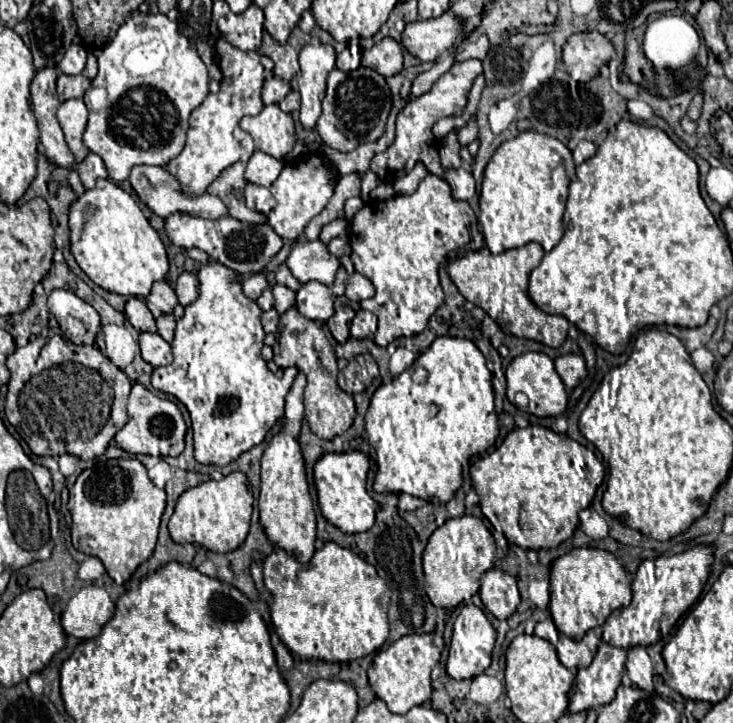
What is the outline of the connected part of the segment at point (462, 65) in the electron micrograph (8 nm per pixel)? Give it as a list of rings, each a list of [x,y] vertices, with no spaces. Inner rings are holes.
[[[463,60],[463,62],[455,62],[451,66],[449,72],[445,72],[429,92],[425,92],[423,96],[411,100],[397,116],[397,134],[395,134],[395,142],[393,146],[389,146],[385,152],[375,154],[371,160],[371,170],[377,174],[379,180],[383,180],[385,184],[393,184],[397,178],[409,174],[413,170],[413,166],[417,162],[423,162],[425,168],[435,174],[441,176],[443,180],[447,180],[447,184],[451,186],[453,198],[455,200],[471,201],[476,196],[476,182],[473,180],[473,174],[463,170],[463,168],[445,168],[439,160],[439,144],[441,140],[433,134],[433,124],[441,118],[447,116],[459,116],[465,108],[467,102],[467,94],[471,90],[471,84],[475,80],[477,74],[481,74],[481,60]]]

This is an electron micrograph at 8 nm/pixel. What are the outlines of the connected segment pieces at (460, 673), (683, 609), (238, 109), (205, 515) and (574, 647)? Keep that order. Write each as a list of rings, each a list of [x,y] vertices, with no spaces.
[[[473,604],[465,606],[455,620],[449,658],[447,658],[447,674],[453,680],[465,680],[465,678],[475,678],[475,676],[483,674],[491,664],[493,644],[495,644],[495,630],[493,630],[491,622],[487,620],[485,612]]]
[[[705,544],[691,546],[681,554],[645,560],[637,568],[633,580],[633,600],[627,608],[619,608],[603,624],[603,642],[629,650],[633,646],[651,646],[667,638],[680,618],[698,603],[713,564],[713,548]]]
[[[197,34],[199,40],[213,44],[221,58],[221,72],[223,80],[217,94],[209,94],[199,108],[191,112],[189,118],[189,130],[187,130],[187,142],[183,152],[173,158],[169,164],[165,164],[165,170],[175,176],[181,184],[181,192],[187,196],[201,196],[207,192],[209,184],[231,164],[235,162],[247,162],[251,154],[255,152],[253,138],[239,128],[239,120],[243,116],[257,116],[263,108],[261,102],[261,86],[267,78],[267,70],[259,62],[257,52],[241,52],[239,48],[233,48],[221,34],[213,36]]]
[[[231,472],[223,480],[209,480],[185,490],[169,520],[169,534],[177,544],[199,544],[211,552],[233,552],[245,542],[253,512],[253,496],[243,472]]]
[[[589,630],[581,640],[571,640],[567,636],[561,636],[557,644],[557,654],[561,664],[573,672],[579,668],[587,668],[597,652],[599,642],[601,640],[595,636],[593,630]]]

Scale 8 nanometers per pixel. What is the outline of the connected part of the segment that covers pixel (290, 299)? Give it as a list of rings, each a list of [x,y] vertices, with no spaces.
[[[273,284],[273,286],[271,286],[271,292],[273,292],[273,296],[275,296],[275,310],[277,310],[279,314],[283,314],[287,308],[291,308],[291,306],[295,304],[295,292],[289,290],[287,286],[283,286],[283,284]]]

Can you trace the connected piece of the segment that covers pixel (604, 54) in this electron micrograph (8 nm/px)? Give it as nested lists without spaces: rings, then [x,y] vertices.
[[[597,30],[573,34],[563,46],[563,64],[577,82],[589,82],[613,56],[613,44]]]

